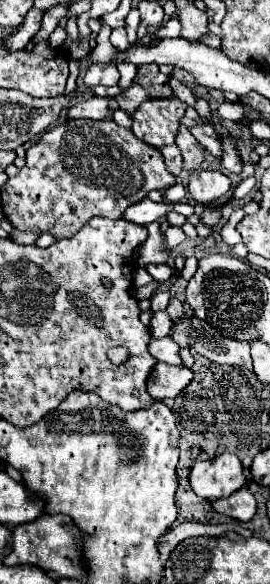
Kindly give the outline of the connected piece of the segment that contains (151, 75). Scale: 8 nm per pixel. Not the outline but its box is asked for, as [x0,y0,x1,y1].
[115,63,175,115]

